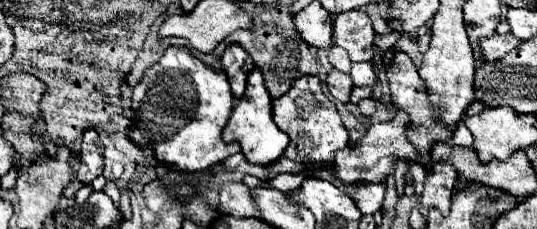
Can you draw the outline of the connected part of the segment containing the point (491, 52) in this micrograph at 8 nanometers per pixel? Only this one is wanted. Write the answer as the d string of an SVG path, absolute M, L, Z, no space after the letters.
M513 33L493 35L493 37L487 37L485 41L481 41L481 51L485 53L487 61L499 61L503 55L517 49L519 43L521 41L517 37L513 37Z

